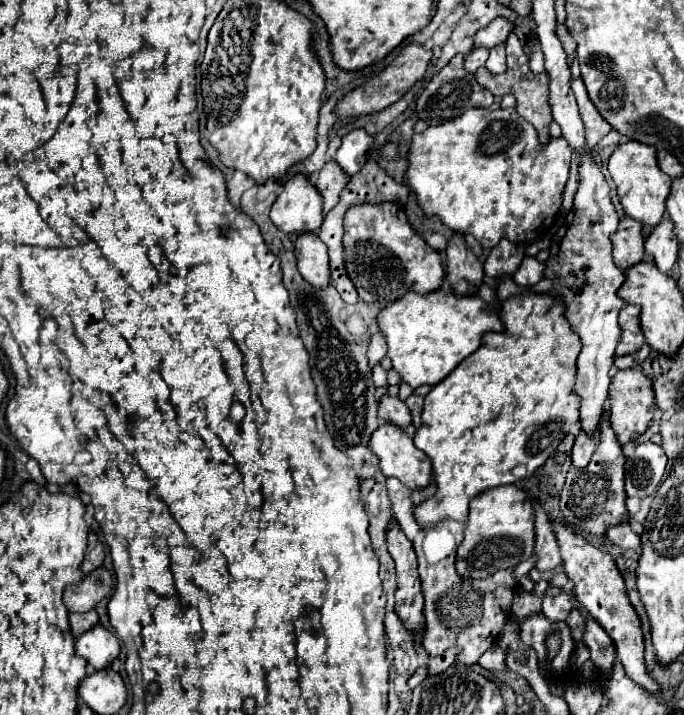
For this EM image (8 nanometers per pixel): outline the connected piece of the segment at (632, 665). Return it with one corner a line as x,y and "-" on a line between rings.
555,524
555,536
557,536
559,548
561,548
563,570
569,576
569,580
575,584
573,586
573,592
577,596
577,602
611,636
611,640
615,642
615,648
617,648
617,656
621,658
627,676
633,682
637,682
639,686
643,686
645,690
649,690
651,694
661,694
663,692
663,686
659,682
655,682
647,674
647,666
645,666
645,642
643,642
641,622
639,622
639,616
637,616
635,608
631,606
631,602
627,598
625,580
619,574
613,556
607,554
607,552
601,552
595,546
591,546
583,536
575,534
571,528
565,528
563,524

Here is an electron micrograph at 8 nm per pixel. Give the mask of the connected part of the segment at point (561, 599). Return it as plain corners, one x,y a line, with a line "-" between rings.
563,592
555,598
549,598
549,596
543,598
543,610
541,612
551,622
563,622
571,610
573,610
573,604
571,604
571,598
567,596
567,592

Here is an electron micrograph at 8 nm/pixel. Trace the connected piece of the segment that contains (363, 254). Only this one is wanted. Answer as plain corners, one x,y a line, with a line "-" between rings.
397,202
355,204
345,212
345,272
355,284
359,300
379,306
393,304
399,296
411,292
429,294
443,286
443,264
423,236
411,228
407,214

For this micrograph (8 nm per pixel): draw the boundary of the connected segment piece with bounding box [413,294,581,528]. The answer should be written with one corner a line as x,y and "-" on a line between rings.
521,294
521,296
511,296
505,302
501,302
501,320
505,324
505,332
488,332
483,335
481,344
473,356
467,356
443,382
439,382
437,386
433,386
433,390
425,396
425,406
423,406
423,414
421,414
421,428
417,428
413,442
417,448
421,448
433,462
435,462
435,484
437,484
437,492
433,498
421,502
415,508
415,518
421,524
421,528
431,528
441,520
453,518
457,522
465,522
467,520
467,506
469,502
479,494
485,492
489,488
495,486
503,486
503,484
515,484
519,480
529,478
539,466
545,464
545,460
555,452
555,448
559,446
559,442
569,434
571,424
579,422
579,398
573,394
573,384
575,384
575,372
577,372
577,356
581,352
581,342
577,338
577,334
571,330
569,322
563,316
563,306
559,306
559,300
555,300
553,296
541,296
541,294

